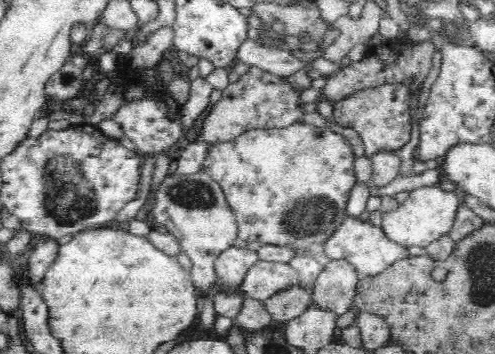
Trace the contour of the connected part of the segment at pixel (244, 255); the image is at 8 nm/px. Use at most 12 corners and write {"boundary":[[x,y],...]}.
{"boundary":[[246,247],[222,250],[214,262],[219,284],[233,288],[257,259]]}

